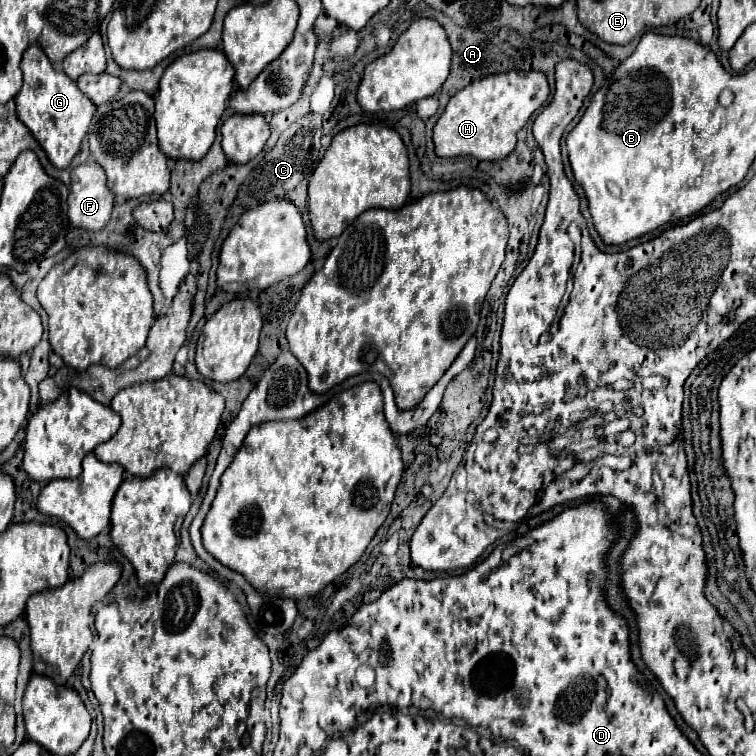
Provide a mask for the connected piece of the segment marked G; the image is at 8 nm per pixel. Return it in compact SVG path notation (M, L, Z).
M30 44L22 58L22 74L24 74L24 86L16 96L16 112L18 120L30 128L32 136L38 140L42 150L46 152L48 160L56 168L68 168L72 158L78 154L80 144L88 132L90 120L94 116L96 106L90 98L86 98L76 82L72 82L64 72L56 72L44 54L42 46Z

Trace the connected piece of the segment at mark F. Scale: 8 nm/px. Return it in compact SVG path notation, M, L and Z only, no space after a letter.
M86 162L72 168L72 184L68 196L70 224L84 230L100 230L110 220L112 192L108 192L104 174L96 162Z

